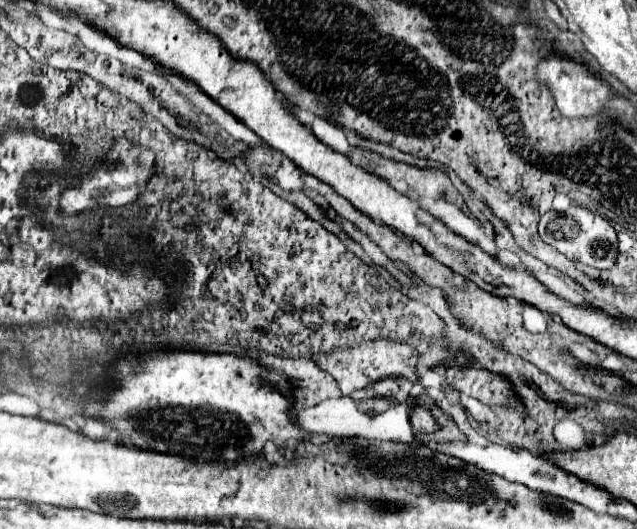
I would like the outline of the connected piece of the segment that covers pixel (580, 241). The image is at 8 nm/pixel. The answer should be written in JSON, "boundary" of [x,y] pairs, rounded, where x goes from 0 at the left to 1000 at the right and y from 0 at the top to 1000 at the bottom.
{"boundary":[[[896,391],[887,403],[874,403],[874,399],[856,403],[846,418],[846,444],[859,463],[881,474],[890,490],[912,493],[934,509],[959,509],[972,482],[969,437],[962,433],[959,418],[915,391]]]}

